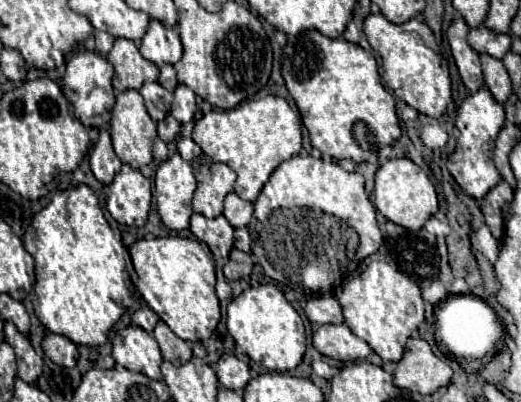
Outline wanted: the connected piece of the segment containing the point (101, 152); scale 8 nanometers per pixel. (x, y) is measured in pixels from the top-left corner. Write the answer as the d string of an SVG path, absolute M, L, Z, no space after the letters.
M101 131L101 137L99 137L99 141L95 143L95 147L91 151L89 163L91 163L93 175L101 183L107 183L109 185L113 181L115 173L119 173L119 169L121 169L123 163L121 163L121 159L113 151L109 131Z

